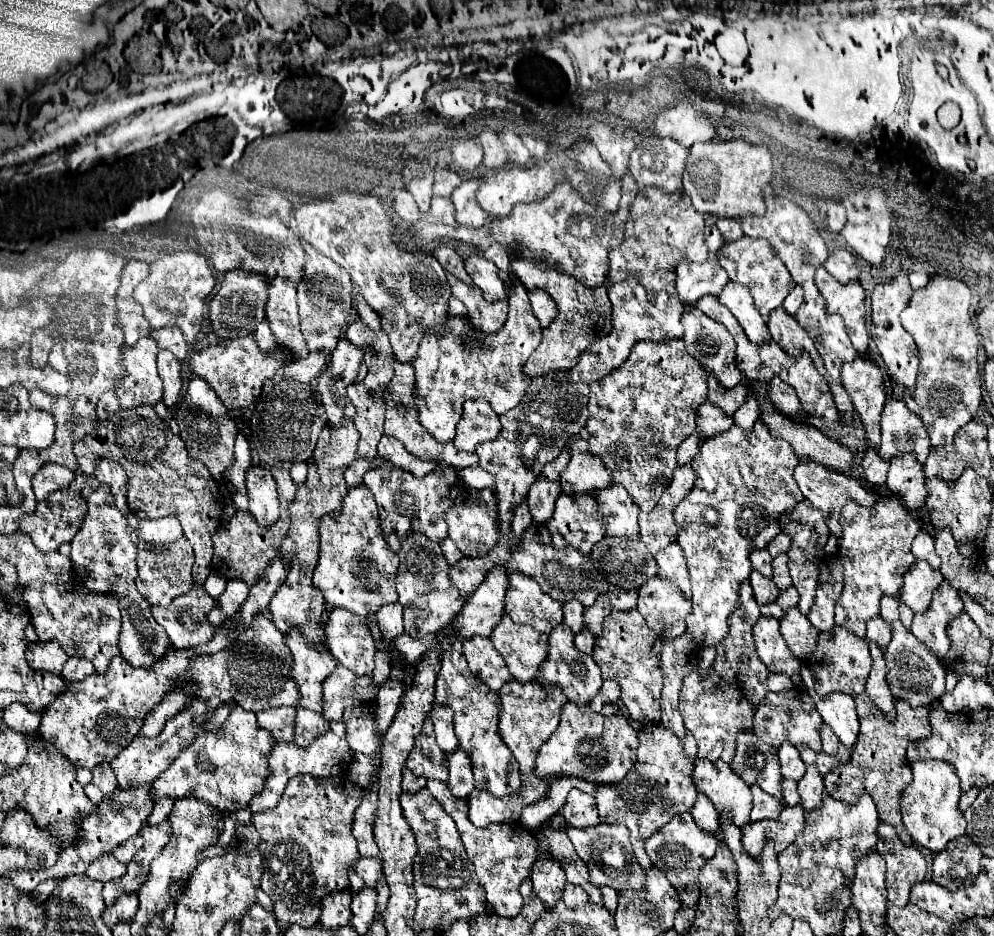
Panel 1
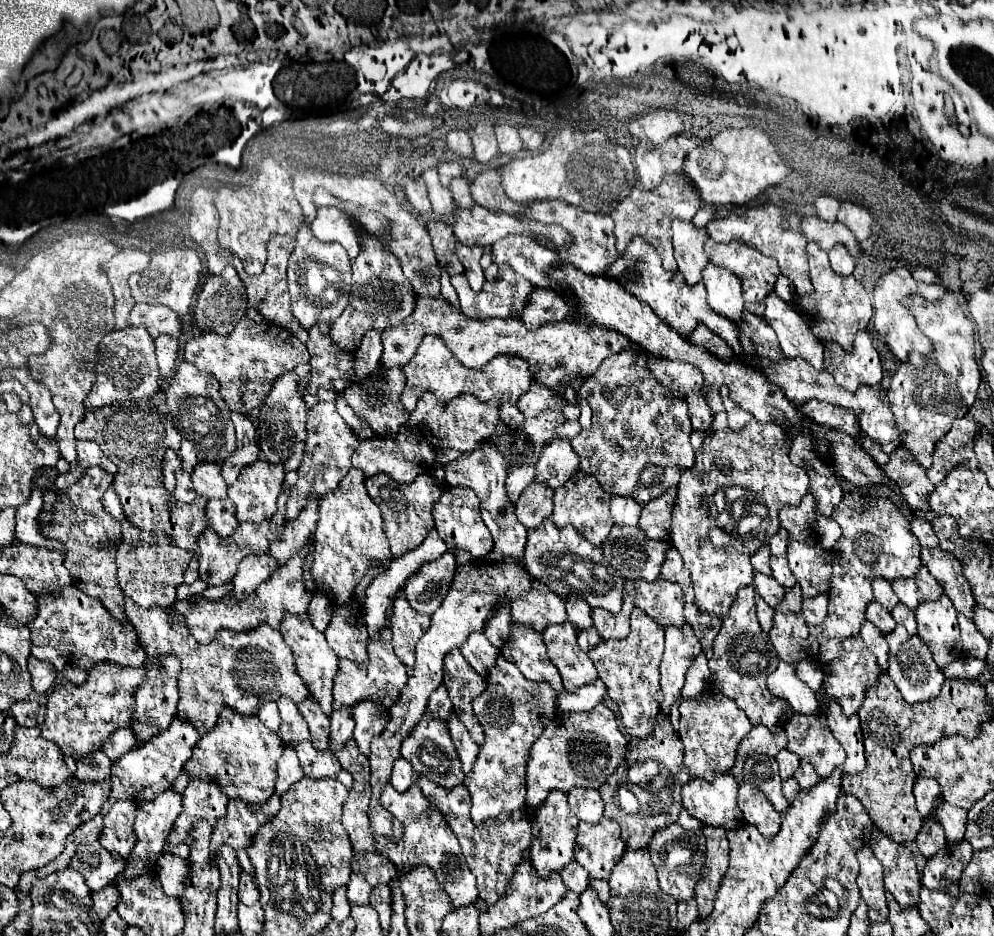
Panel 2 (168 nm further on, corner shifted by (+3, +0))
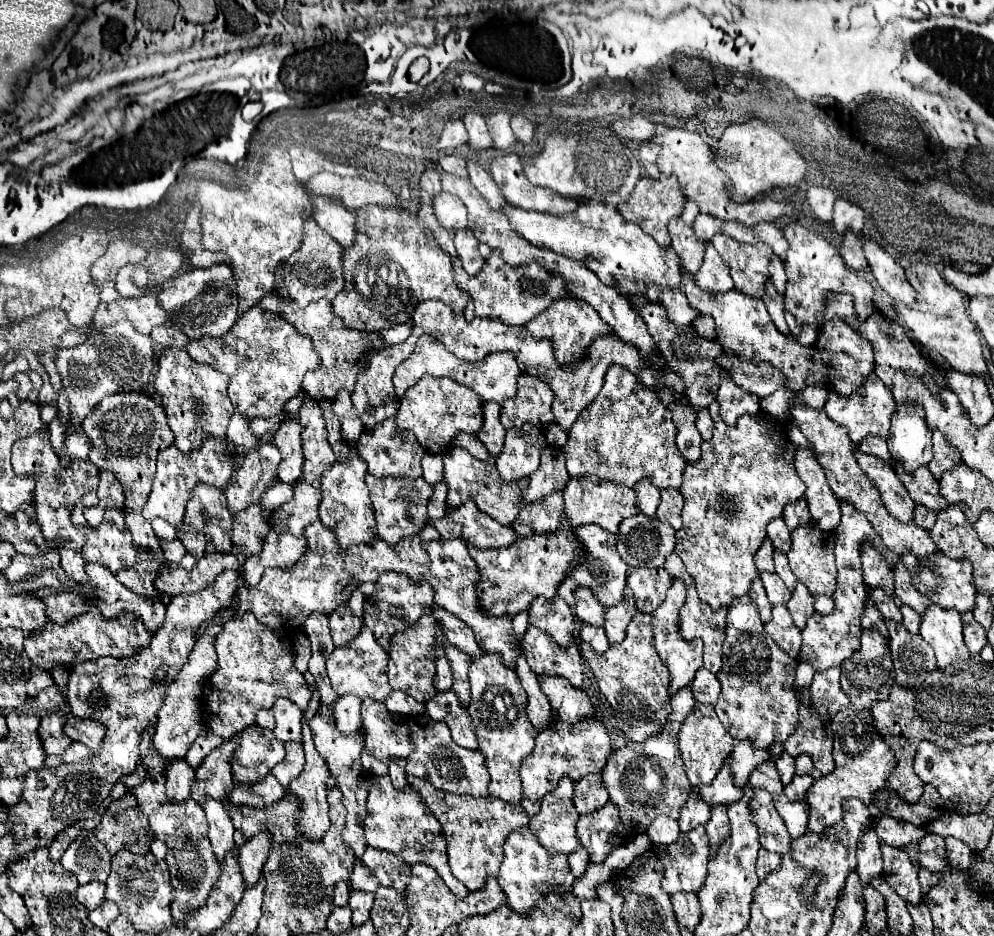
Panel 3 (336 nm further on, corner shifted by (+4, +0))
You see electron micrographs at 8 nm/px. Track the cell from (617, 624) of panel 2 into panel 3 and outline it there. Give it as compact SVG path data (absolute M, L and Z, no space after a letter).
M626 588L626 594L624 594L624 600L612 608L606 608L604 612L604 630L606 630L606 636L608 636L608 642L610 644L616 644L616 642L622 642L626 638L626 628L634 616L634 598L632 598L632 592Z

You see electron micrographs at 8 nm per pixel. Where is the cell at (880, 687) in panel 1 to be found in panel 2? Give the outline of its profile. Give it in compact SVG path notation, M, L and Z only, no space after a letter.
M865 622L861 626L861 632L859 636L865 640L865 646L869 648L869 652L873 652L879 660L879 664L883 666L883 670L887 670L887 652L889 652L889 646L887 646L887 640L885 640L885 634L873 626L871 622Z

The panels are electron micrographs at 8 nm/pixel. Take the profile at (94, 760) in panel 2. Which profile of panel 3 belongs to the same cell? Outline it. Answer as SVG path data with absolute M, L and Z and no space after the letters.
M72 742L72 746L64 752L64 762L74 764L74 762L80 762L90 756L92 756L92 750L88 750L88 746L84 746L82 742Z

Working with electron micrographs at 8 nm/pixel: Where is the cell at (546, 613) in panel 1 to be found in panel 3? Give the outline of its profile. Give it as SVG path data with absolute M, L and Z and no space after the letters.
M542 596L532 600L528 608L528 616L530 616L528 622L550 634L556 640L556 644L566 646L572 640L574 614L572 608L560 596L556 596L554 600Z

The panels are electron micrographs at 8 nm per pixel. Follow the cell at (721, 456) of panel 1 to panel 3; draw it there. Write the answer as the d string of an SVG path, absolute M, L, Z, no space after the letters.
M717 402L708 406L708 412L714 422L714 434L708 442L702 442L700 460L684 468L684 482L680 488L684 496L682 528L676 532L678 542L674 552L682 558L688 574L694 578L700 600L718 610L728 606L734 596L744 596L750 592L752 582L758 578L752 558L766 538L766 524L778 518L788 502L796 502L804 496L804 482L796 474L792 462L796 448L792 442L788 442L784 432L778 432L768 422L748 414L738 418L736 426L726 426L720 418Z

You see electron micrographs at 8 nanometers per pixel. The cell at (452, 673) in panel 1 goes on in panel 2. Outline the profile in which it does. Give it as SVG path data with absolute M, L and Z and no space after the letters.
M455 648L445 656L445 678L443 678L443 682L445 682L445 686L449 686L449 696L451 696L455 714L465 724L471 738L477 744L481 744L483 742L483 730L481 730L481 726L473 714L471 700L477 694L481 694L481 690L485 688L485 678L481 678L469 666L469 662L463 658L463 654Z

